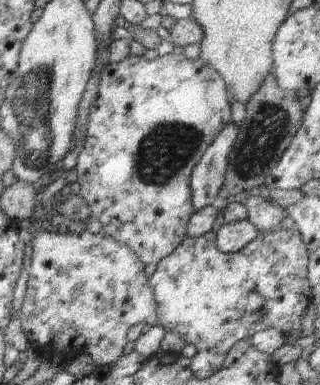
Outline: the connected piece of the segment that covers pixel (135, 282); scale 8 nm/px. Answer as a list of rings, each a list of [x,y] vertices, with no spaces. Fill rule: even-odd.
[[[37,219],[31,223],[33,259],[25,297],[18,314],[29,346],[34,347],[43,360],[60,354],[62,361],[59,368],[67,368],[69,363],[81,354],[91,356],[96,367],[115,364],[123,355],[129,328],[139,322],[145,322],[146,327],[161,326],[156,313],[153,289],[149,286],[148,276],[145,274],[145,265],[127,245],[106,234],[90,232],[87,229],[79,234],[53,230],[48,232],[41,228],[42,221]]]

